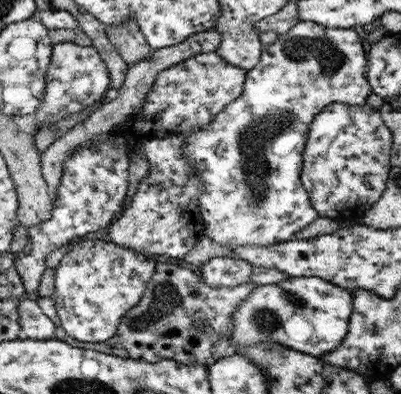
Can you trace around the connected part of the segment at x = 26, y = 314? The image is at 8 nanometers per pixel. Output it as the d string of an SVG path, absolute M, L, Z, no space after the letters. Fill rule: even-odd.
M27 297L20 301L19 318L21 335L19 339L48 340L55 333L56 325L38 306L37 297Z

